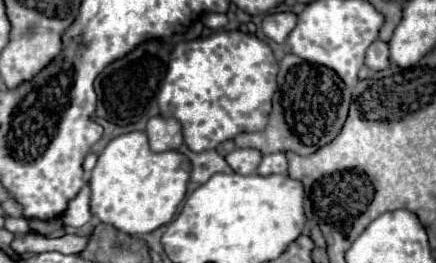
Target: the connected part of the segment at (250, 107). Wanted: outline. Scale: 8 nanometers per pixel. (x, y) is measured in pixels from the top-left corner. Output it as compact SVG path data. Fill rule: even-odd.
M218 30L206 38L180 42L168 62L168 76L160 88L158 108L164 118L176 118L182 124L184 144L192 152L216 148L220 142L236 138L242 132L258 132L266 126L272 110L272 94L276 92L278 62L268 44L240 30Z

